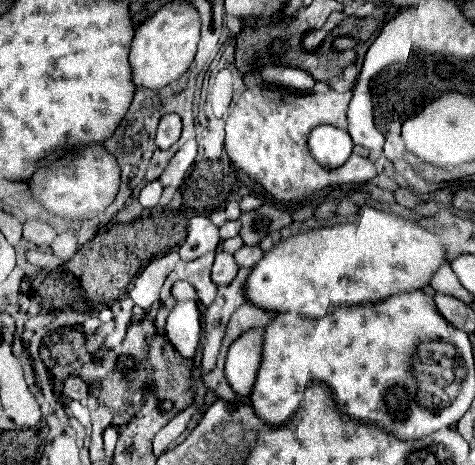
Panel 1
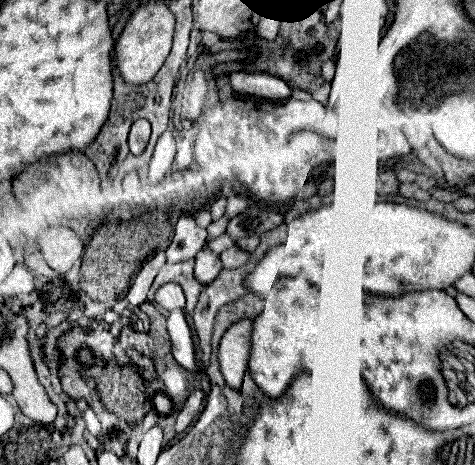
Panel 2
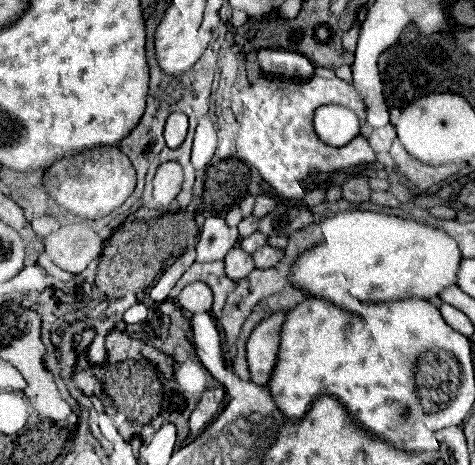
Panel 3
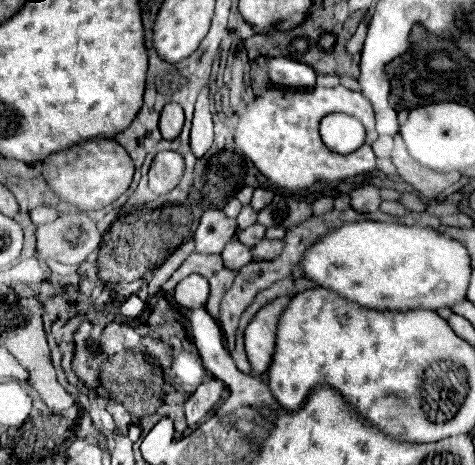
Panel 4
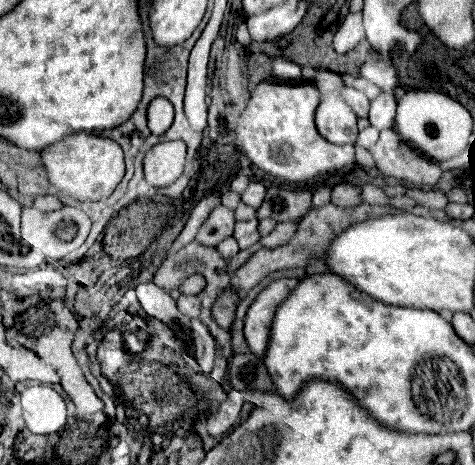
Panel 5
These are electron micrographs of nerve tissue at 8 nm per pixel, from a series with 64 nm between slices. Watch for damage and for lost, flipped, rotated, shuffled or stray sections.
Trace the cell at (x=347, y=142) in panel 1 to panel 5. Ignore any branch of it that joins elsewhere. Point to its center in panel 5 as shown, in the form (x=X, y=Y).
(x=335, y=122)

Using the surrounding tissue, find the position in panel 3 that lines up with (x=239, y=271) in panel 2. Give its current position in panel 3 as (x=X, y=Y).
(x=269, y=269)

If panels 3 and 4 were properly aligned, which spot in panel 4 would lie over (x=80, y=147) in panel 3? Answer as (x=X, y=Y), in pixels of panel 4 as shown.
(x=75, y=139)

